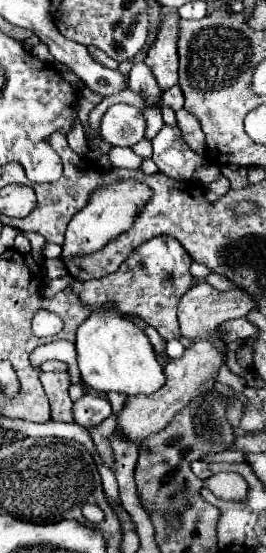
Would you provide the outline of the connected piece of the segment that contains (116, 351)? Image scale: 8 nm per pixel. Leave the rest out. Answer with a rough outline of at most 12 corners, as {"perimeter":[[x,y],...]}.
{"perimeter":[[94,312],[78,328],[86,388],[154,394],[164,366],[130,320]]}

